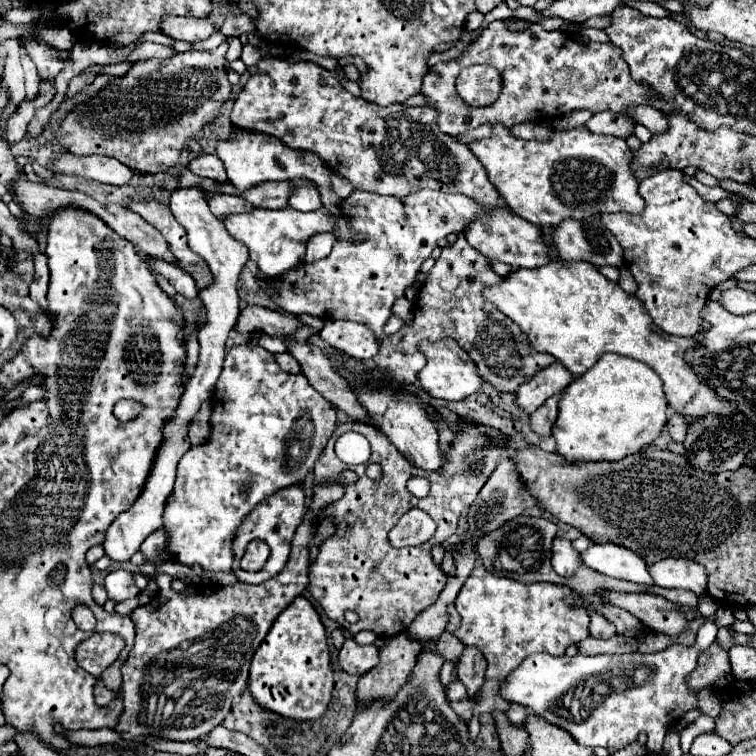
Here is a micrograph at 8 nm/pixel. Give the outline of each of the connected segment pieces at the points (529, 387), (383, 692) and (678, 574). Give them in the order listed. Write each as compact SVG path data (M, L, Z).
M555 361L551 367L545 367L535 375L535 379L529 379L519 387L517 395L517 405L525 413L533 413L539 405L543 405L551 395L563 391L571 383L571 373L563 367L563 363Z
M405 633L385 639L385 645L379 649L379 665L359 677L359 703L363 705L375 699L391 699L403 687L419 651L421 645L413 643Z
M663 559L649 567L649 575L659 587L689 589L697 595L705 593L707 573L703 567L689 559Z

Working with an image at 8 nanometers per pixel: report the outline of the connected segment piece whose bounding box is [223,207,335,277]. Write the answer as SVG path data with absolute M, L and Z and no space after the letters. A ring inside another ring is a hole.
M291 207L285 209L253 209L249 213L239 215L227 215L225 227L231 233L233 239L243 243L249 249L249 259L257 263L259 271L265 277L277 277L283 271L295 267L305 257L305 243L315 233L333 231L335 217L325 209L317 209L313 213L301 213Z

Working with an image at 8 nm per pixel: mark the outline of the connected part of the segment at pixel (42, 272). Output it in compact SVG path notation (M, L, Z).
M37 253L35 255L35 279L29 287L31 299L35 303L39 303L45 313L49 315L49 307L47 307L47 289L49 289L49 267L47 267L47 257L45 253Z

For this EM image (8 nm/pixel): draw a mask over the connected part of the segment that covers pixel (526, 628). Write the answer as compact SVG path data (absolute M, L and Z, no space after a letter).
M479 561L467 577L455 607L461 615L461 627L455 635L465 643L483 651L487 659L485 685L477 694L477 706L468 724L472 741L480 732L479 717L483 713L507 711L511 703L504 700L499 689L505 678L533 653L563 655L571 643L589 637L589 613L585 607L567 607L563 599L571 595L571 587L557 583L519 583L487 571Z

